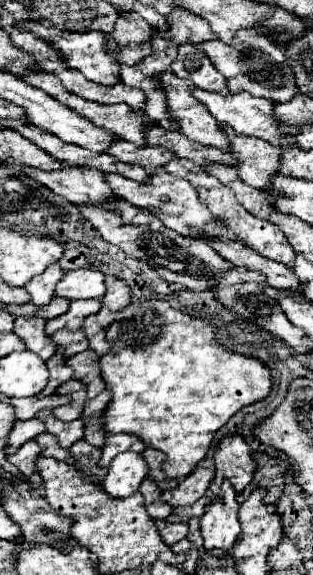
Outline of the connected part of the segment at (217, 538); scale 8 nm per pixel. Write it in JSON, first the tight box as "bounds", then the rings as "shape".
{"bounds":[201,481,241,551],"shape":[[[225,481],[223,493],[225,497],[215,499],[209,505],[209,509],[205,509],[205,515],[201,517],[201,535],[207,551],[211,549],[229,551],[241,533],[241,525],[237,519],[239,503],[233,485]]]}

